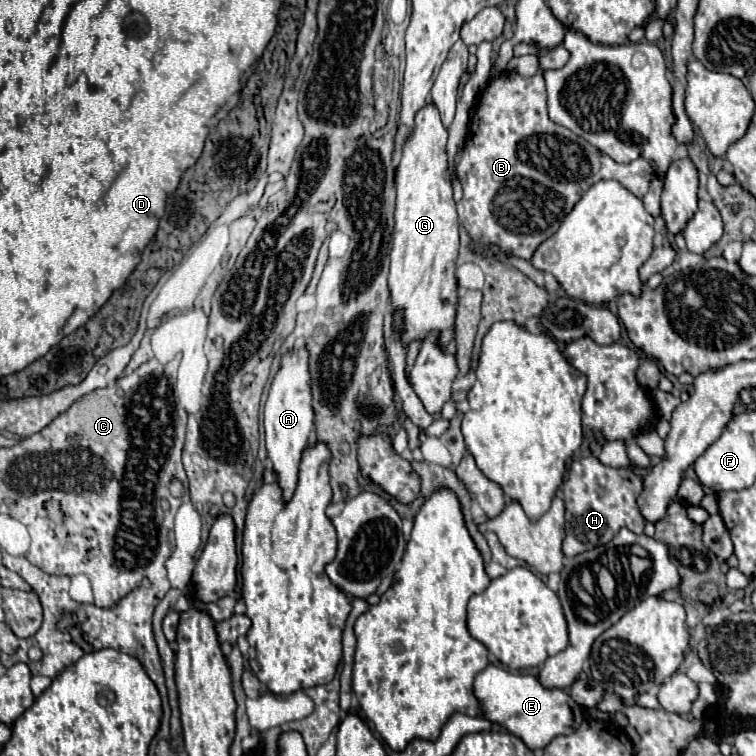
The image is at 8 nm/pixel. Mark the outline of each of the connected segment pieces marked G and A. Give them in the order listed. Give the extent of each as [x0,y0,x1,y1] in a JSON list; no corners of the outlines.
[[388,103,458,351],[264,349,314,501]]

